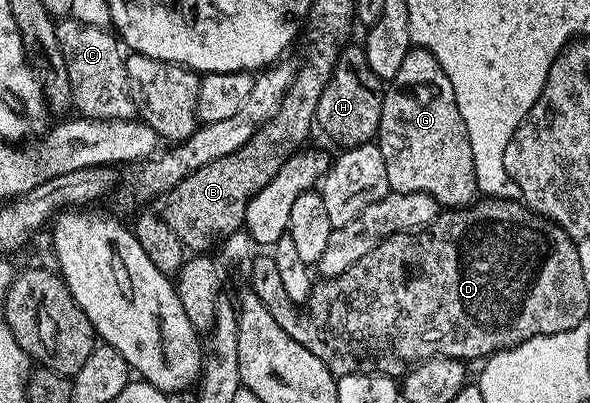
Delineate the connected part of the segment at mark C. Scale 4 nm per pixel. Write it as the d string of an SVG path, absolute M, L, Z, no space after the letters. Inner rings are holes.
M70 16L56 21L55 31L65 56L74 109L85 118L134 119L137 111L127 88L127 59L118 37L110 29L81 24Z

